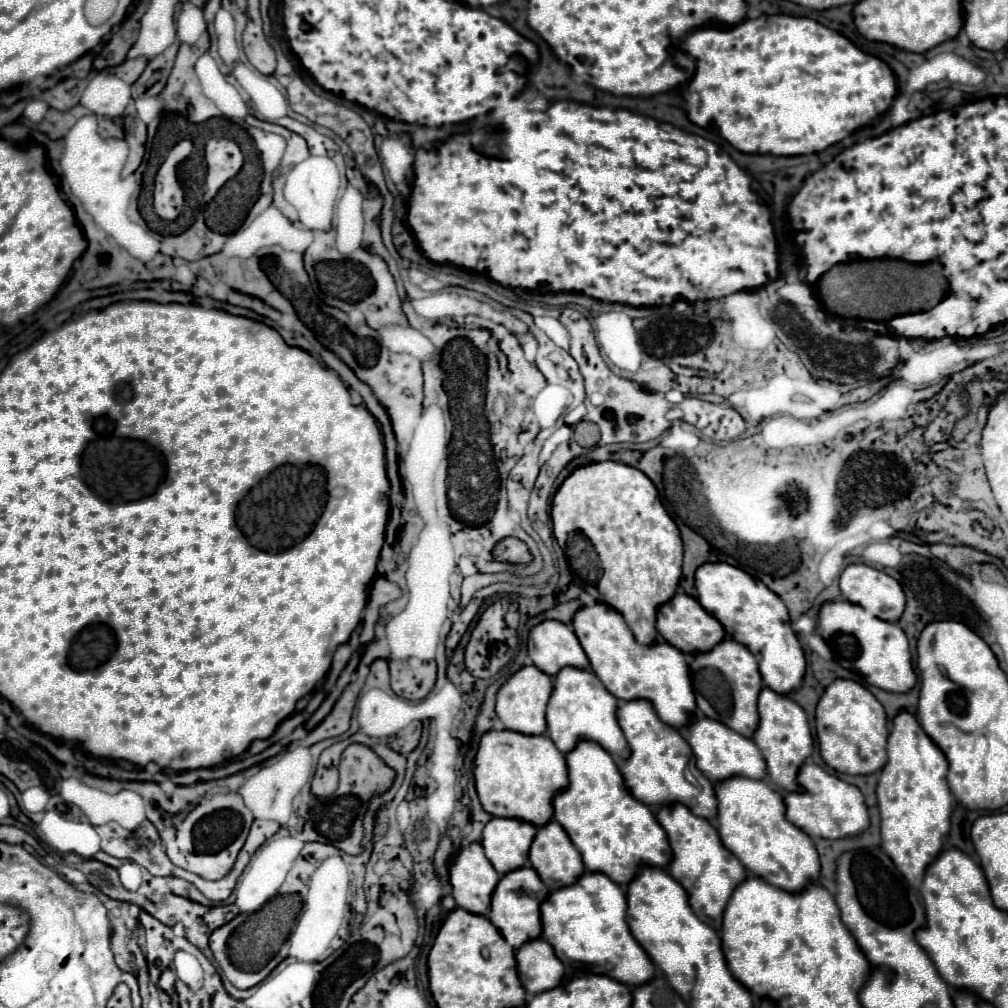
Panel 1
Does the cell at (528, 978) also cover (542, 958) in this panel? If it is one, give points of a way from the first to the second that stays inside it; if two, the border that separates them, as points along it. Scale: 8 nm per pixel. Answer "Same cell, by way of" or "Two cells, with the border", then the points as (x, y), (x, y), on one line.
Same cell, by way of (536, 968)

